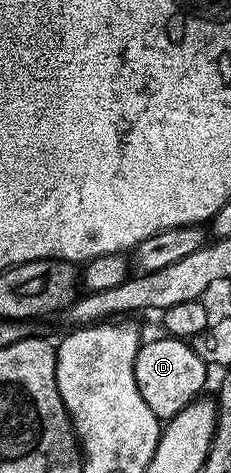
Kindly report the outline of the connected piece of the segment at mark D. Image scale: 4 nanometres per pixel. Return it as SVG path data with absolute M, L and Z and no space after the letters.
M164 339L140 343L135 359L135 377L137 390L141 390L141 398L145 398L145 406L149 406L160 421L166 422L202 393L199 391L207 384L209 366L186 339Z

